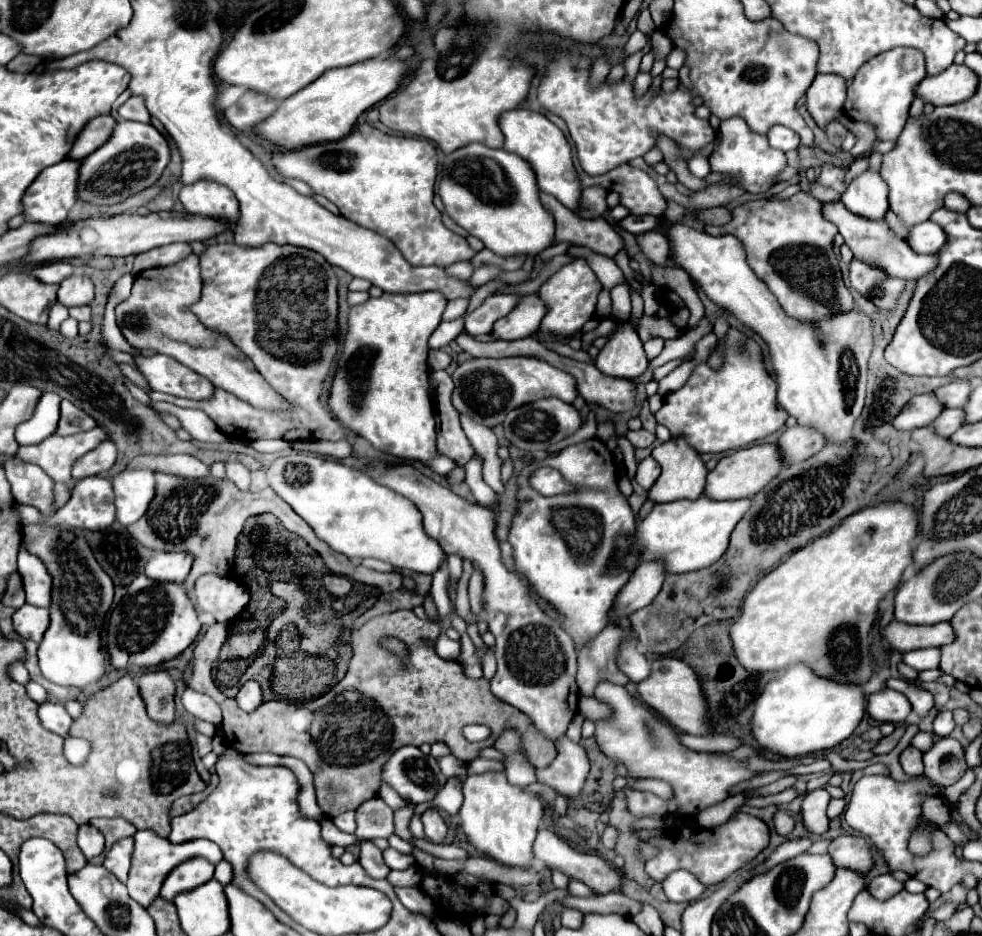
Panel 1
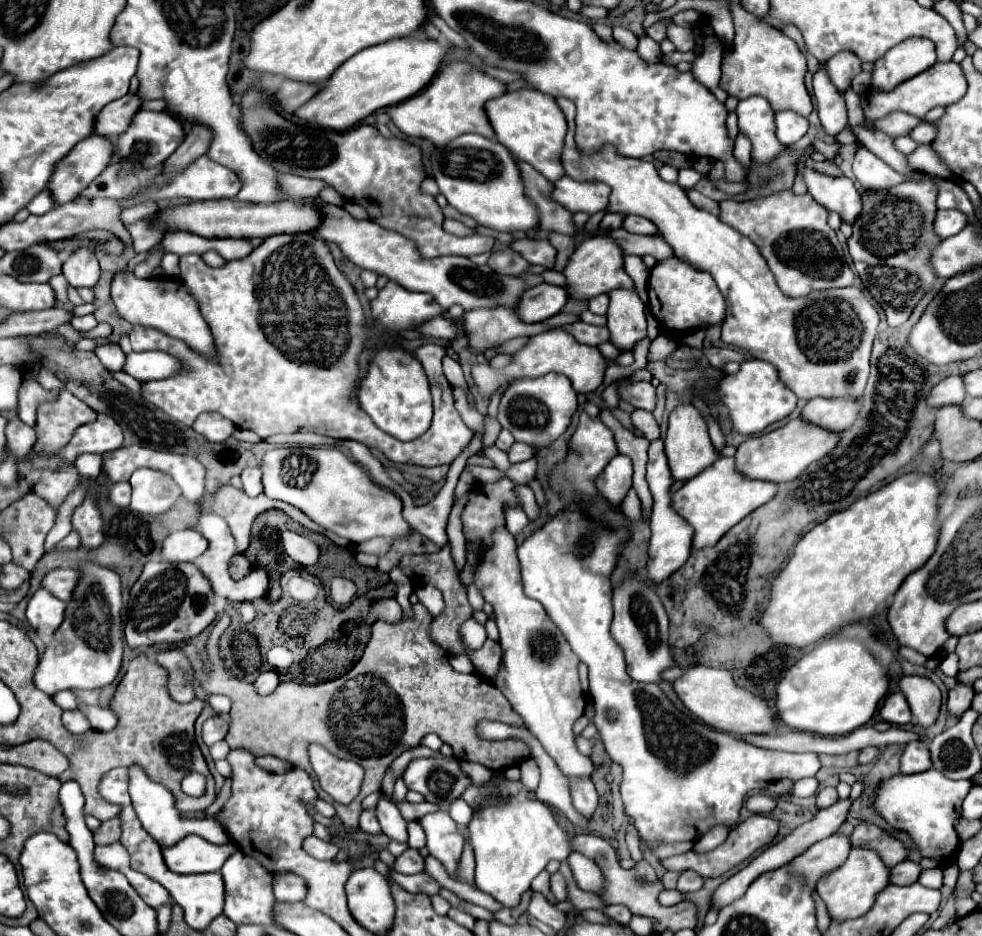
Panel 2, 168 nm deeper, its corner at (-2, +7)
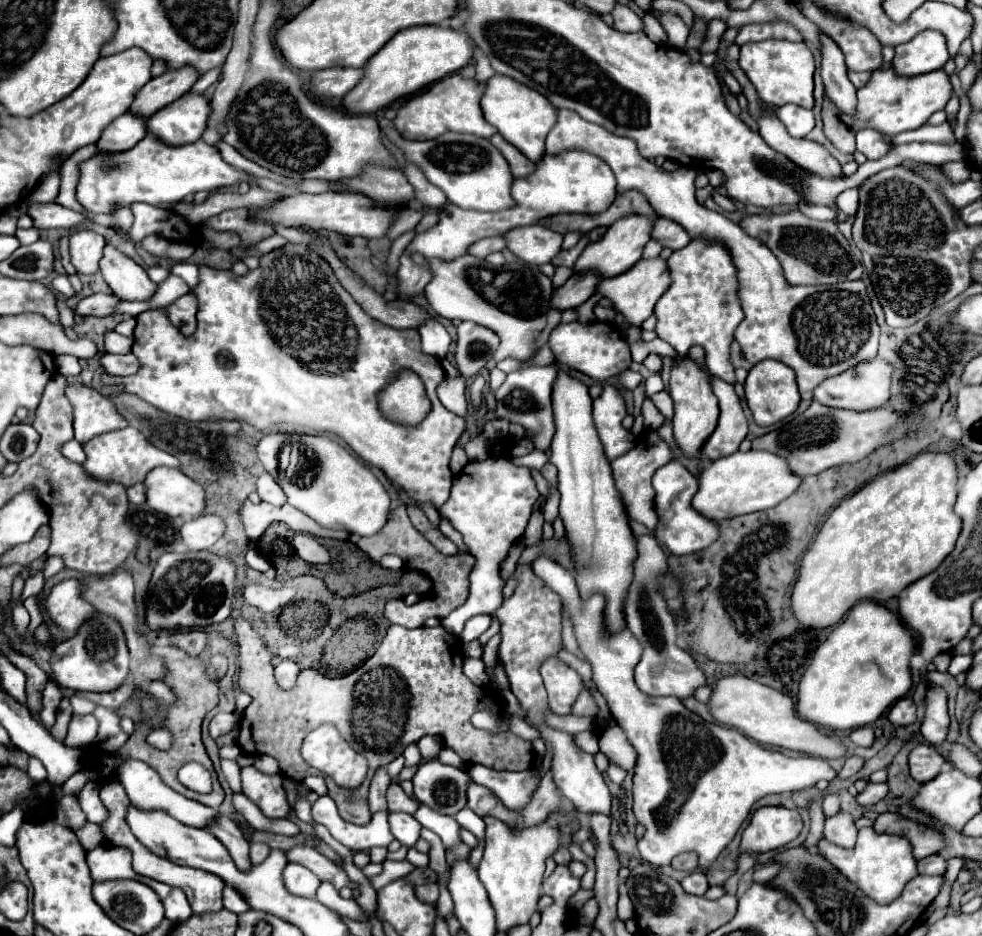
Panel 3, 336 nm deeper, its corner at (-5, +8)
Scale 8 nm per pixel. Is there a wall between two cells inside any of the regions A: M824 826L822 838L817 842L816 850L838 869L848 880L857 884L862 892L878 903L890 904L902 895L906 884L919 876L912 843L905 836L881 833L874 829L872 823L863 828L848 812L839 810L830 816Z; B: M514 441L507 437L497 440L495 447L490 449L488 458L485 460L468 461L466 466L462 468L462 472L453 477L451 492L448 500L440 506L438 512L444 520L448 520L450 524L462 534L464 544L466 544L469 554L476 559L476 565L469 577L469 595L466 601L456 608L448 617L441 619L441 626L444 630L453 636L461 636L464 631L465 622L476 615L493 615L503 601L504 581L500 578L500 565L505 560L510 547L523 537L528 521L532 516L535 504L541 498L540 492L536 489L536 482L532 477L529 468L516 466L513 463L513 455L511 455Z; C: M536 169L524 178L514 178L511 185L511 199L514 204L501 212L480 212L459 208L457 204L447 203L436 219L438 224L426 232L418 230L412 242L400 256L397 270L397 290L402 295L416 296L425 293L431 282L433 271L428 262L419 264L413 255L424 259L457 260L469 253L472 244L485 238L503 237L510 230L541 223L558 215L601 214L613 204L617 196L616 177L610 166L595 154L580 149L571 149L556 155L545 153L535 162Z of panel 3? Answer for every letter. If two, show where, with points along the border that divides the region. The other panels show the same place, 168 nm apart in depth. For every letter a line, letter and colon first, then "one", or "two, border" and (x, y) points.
A: two, border (858, 825), (854, 844), (850, 847), (844, 847), (824, 837)
B: one
C: one

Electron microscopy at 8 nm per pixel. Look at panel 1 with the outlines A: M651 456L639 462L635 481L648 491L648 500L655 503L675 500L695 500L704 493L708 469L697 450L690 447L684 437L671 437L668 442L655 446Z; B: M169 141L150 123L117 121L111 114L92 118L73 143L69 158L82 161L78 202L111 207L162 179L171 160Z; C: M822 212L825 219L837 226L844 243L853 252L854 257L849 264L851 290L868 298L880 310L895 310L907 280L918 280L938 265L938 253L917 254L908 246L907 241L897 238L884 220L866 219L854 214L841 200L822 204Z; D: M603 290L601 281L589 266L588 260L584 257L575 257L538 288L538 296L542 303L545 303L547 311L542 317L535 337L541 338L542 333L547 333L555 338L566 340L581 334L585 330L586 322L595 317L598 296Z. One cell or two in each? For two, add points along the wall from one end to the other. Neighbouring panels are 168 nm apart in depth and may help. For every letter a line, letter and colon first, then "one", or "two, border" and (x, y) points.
A: two, border (651, 456), (659, 465), (660, 474), (648, 490)
B: two, border (118, 121), (109, 137), (97, 149), (81, 160)
C: two, border (854, 257), (875, 264), (889, 275), (906, 280)
D: one

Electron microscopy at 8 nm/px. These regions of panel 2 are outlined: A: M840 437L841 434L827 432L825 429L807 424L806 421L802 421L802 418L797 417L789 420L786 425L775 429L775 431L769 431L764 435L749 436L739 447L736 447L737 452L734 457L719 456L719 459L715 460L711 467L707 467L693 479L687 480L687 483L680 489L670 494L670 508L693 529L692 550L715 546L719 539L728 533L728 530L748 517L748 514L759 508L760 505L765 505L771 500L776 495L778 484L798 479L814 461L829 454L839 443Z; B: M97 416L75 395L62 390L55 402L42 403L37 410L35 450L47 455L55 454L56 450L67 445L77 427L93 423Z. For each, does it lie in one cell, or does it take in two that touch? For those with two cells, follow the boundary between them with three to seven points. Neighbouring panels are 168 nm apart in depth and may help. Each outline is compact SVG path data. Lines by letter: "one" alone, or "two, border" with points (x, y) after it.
A: two, border (734, 457), (734, 466), (743, 476), (777, 484)
B: one

